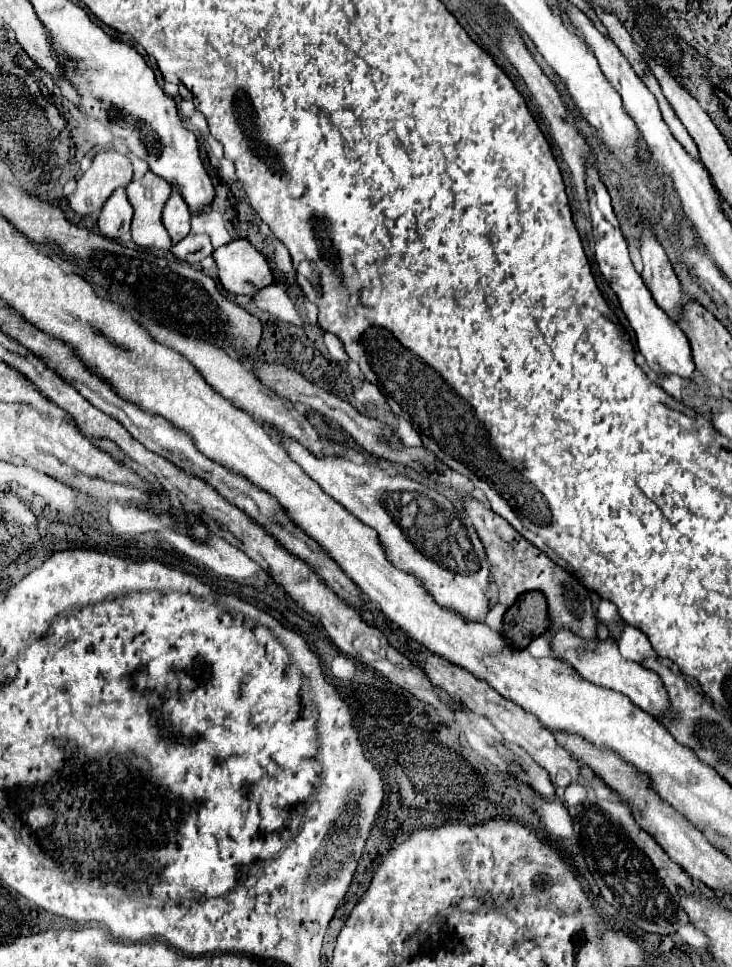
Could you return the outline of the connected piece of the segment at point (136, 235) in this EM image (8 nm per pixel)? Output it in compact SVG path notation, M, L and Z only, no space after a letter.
M147 171L127 187L127 197L135 209L131 237L139 247L171 249L171 237L161 223L161 211L169 195L171 187L153 171Z

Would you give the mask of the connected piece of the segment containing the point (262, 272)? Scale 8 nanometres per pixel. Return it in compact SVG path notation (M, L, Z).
M235 239L219 249L213 251L213 259L219 269L219 281L221 285L237 295L253 295L257 289L263 289L273 283L273 273L267 263L267 259L247 241L247 239Z

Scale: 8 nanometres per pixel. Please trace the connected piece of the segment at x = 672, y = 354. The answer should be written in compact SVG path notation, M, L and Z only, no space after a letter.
M587 165L587 199L589 199L589 211L591 211L591 221L593 221L593 235L595 235L595 255L597 255L597 263L599 269L603 273L603 277L607 279L607 283L611 285L611 289L617 293L619 303L623 313L629 319L629 325L633 327L635 335L637 335L637 345L639 345L639 353L645 357L647 365L665 375L665 373L675 373L679 377L689 377L695 369L693 359L691 359L691 349L689 349L689 341L685 337L685 333L681 331L681 327L671 321L663 309L657 307L657 303L651 297L651 291L645 287L641 275L635 271L631 259L629 259L629 251L627 251L627 241L621 235L617 217L613 213L611 207L611 197L607 193L607 187L603 185L603 181L599 179L597 167L595 165Z

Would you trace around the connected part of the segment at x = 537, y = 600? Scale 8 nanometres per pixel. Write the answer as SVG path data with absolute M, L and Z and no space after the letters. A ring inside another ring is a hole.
M541 591L523 593L503 617L505 637L513 647L527 647L535 637L549 629L547 599Z

